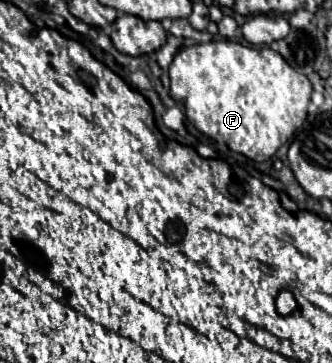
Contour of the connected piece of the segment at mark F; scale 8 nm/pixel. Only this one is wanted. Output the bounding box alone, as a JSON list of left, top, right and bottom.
[171,41,313,161]

